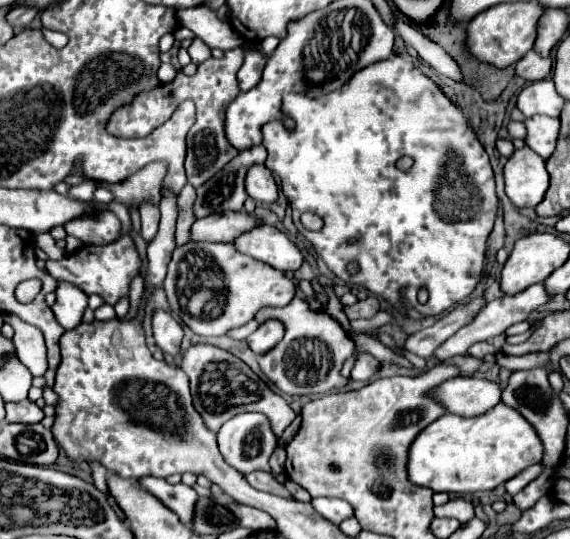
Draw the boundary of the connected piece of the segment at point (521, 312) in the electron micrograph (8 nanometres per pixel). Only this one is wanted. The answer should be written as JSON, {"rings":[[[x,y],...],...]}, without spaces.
{"rings":[[[537,283],[537,285],[531,285],[529,289],[525,289],[525,291],[517,293],[517,295],[513,295],[513,297],[503,295],[501,299],[495,299],[495,301],[487,303],[487,305],[481,309],[481,313],[479,313],[471,323],[467,323],[465,327],[461,327],[453,337],[449,337],[443,345],[437,347],[435,359],[437,359],[439,363],[443,363],[443,361],[447,361],[447,359],[451,359],[451,357],[455,357],[455,355],[465,355],[467,349],[469,349],[473,343],[477,343],[477,341],[489,341],[489,339],[493,339],[493,337],[505,333],[507,327],[511,327],[513,323],[525,321],[527,315],[529,315],[533,309],[537,309],[539,305],[543,305],[543,303],[547,303],[547,301],[549,301],[549,295],[545,293],[543,285]]]}

